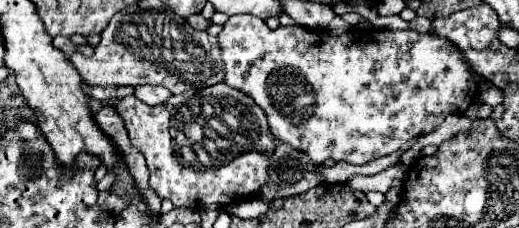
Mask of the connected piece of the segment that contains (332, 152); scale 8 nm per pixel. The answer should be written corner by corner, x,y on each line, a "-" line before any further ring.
231,16
219,34
219,46
221,46
223,60
225,60
225,82
231,88
237,88
237,90
249,94
263,108
263,112
267,114
267,120
269,120
269,130
279,142
285,142
297,150
303,150
315,164
325,164
327,160
333,160
333,162
345,160
351,164
367,164
375,158
397,152
405,142
435,130
449,114
461,116
477,100
477,94
479,94
477,84
473,80
473,72
465,64
463,56
453,46
449,46
441,36
421,34
415,30
373,30
373,28
359,30
359,28
351,28
347,34
331,36
327,30
309,30
309,28
301,28
301,26
295,26
295,28
279,26
277,30
269,30
267,24
257,16

